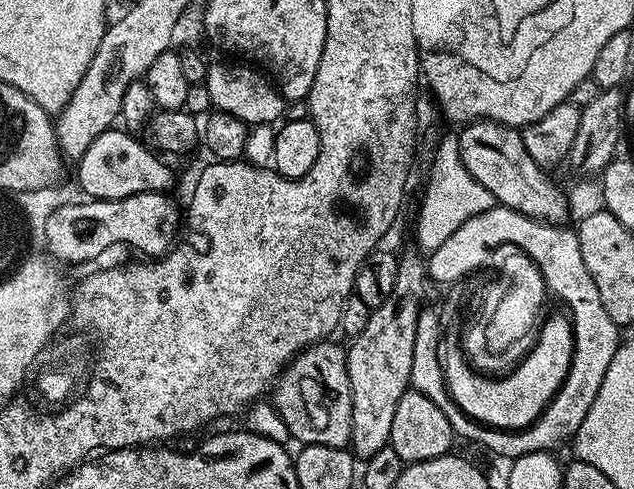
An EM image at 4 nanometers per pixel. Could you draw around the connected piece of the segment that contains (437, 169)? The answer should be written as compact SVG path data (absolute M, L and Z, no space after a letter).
M443 136L439 140L439 146L431 158L431 177L427 180L427 189L423 192L423 202L419 206L419 218L415 226L415 240L419 243L418 251L423 254L430 254L437 250L469 218L477 214L485 214L485 210L496 207L493 194L469 174L465 162L461 158L459 149L459 137Z

